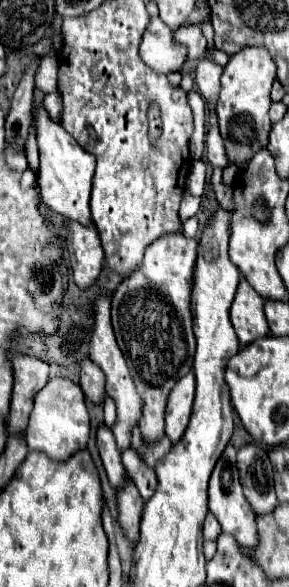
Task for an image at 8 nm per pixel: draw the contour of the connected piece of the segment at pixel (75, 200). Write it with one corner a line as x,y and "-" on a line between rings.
39,90
33,92
33,102
35,102
35,124
37,124
37,144
39,144
39,174
37,174
37,184
41,190
41,200
47,208
53,212
75,220
79,224
91,224
91,212
89,212
89,192
91,192
91,180
95,172
95,156
87,150
83,150
75,138
61,128
55,120
49,118
43,100
45,94

